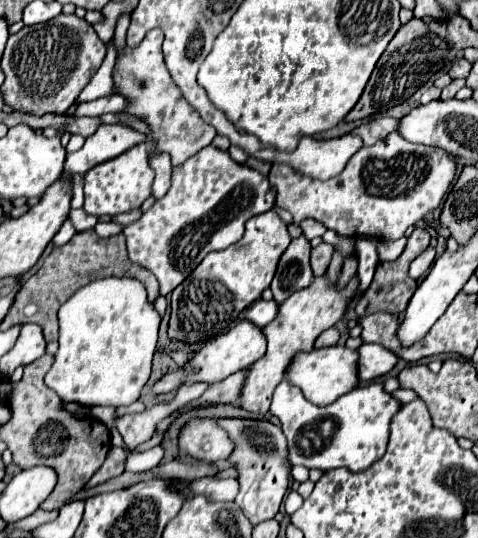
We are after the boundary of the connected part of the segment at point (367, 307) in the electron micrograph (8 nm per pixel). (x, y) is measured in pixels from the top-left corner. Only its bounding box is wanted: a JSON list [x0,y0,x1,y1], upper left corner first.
[355,228,431,316]

